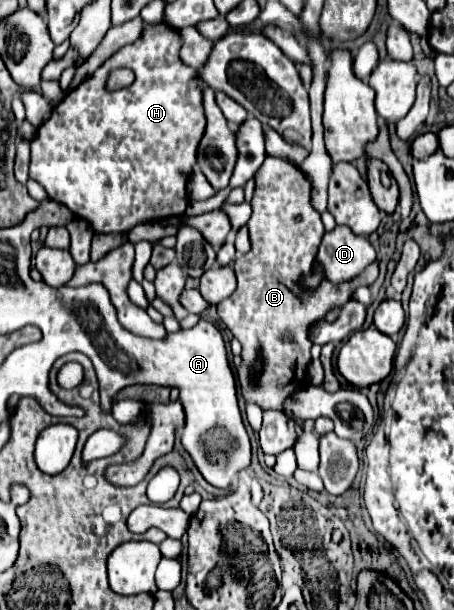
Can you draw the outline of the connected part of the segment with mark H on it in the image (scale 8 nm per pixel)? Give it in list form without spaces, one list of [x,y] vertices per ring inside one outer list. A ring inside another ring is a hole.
[[[162,18],[162,24],[146,24],[142,28],[142,36],[134,42],[134,44],[126,44],[124,48],[120,48],[114,56],[110,56],[86,82],[82,82],[76,90],[72,90],[70,94],[66,94],[66,98],[52,110],[52,116],[40,124],[38,132],[36,132],[36,142],[32,140],[30,148],[32,148],[32,162],[30,162],[30,178],[34,178],[36,182],[40,182],[44,186],[44,190],[48,192],[50,200],[56,200],[58,204],[64,204],[74,218],[82,218],[86,220],[94,232],[98,234],[112,234],[112,232],[120,232],[126,234],[130,232],[134,226],[144,224],[144,222],[152,222],[152,220],[164,220],[164,218],[174,218],[186,212],[188,208],[188,178],[192,174],[192,168],[196,166],[196,154],[198,154],[198,144],[202,140],[202,132],[206,130],[206,114],[202,110],[202,86],[200,86],[200,76],[196,68],[190,68],[188,64],[182,64],[182,58],[178,56],[178,48],[182,46],[182,36],[176,28],[170,28],[170,24],[166,24],[166,18]],[[126,66],[130,70],[134,70],[136,80],[134,84],[130,84],[128,88],[116,90],[116,92],[106,92],[104,90],[104,82],[110,70]]]

